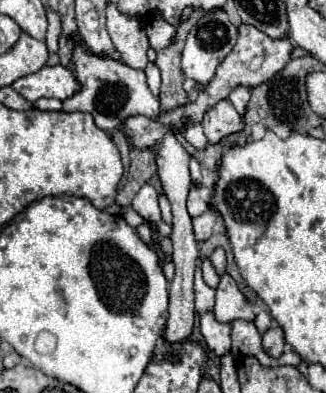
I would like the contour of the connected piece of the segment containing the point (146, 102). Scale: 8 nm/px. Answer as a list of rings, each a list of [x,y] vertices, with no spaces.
[[[85,47],[83,55],[75,51],[75,77],[81,83],[81,89],[63,101],[65,111],[87,111],[95,117],[95,123],[103,131],[119,129],[121,123],[131,115],[145,115],[157,119],[161,115],[159,99],[149,91],[145,73],[139,69],[131,69],[125,63],[115,63],[115,59],[95,59]]]

